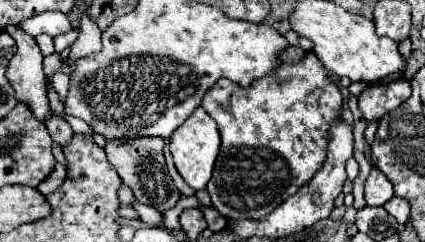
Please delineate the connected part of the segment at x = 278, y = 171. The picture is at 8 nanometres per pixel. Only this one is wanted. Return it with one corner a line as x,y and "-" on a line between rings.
307,53
307,59
303,59
303,63
297,63
297,65
285,65
283,63
283,67
279,67
279,71
275,71
275,75
267,75
267,79
259,79
259,83
253,83
249,89
243,89
237,83
231,83
227,79
219,79
219,83
215,83
215,87
211,87
207,91
207,95
203,97
203,103
201,103
201,107
217,121
219,131
221,131
219,157
215,161
213,177
207,183
207,191
211,195
213,207
227,219
263,219
275,207
279,207
279,203
283,203
287,197
295,195
295,191
299,191
299,187
309,183
311,175
315,175
315,171
319,171
319,167
323,167
323,155
327,153
327,123
331,119
335,119
335,115
341,115
341,103
343,103
341,91
337,89
335,83
329,81
327,71
323,69
323,65
321,65
321,61
317,59
315,53

